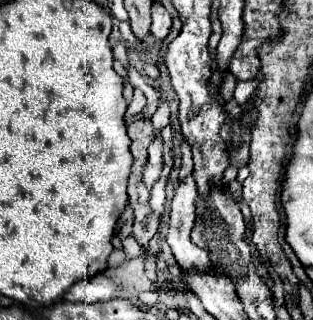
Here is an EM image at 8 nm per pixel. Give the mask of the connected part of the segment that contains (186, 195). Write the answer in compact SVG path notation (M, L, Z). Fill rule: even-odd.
M189 175L179 179L175 187L175 195L169 205L169 229L167 229L167 243L181 267L211 267L209 255L191 243L191 229L195 223L195 199L197 199L197 185L195 179Z

